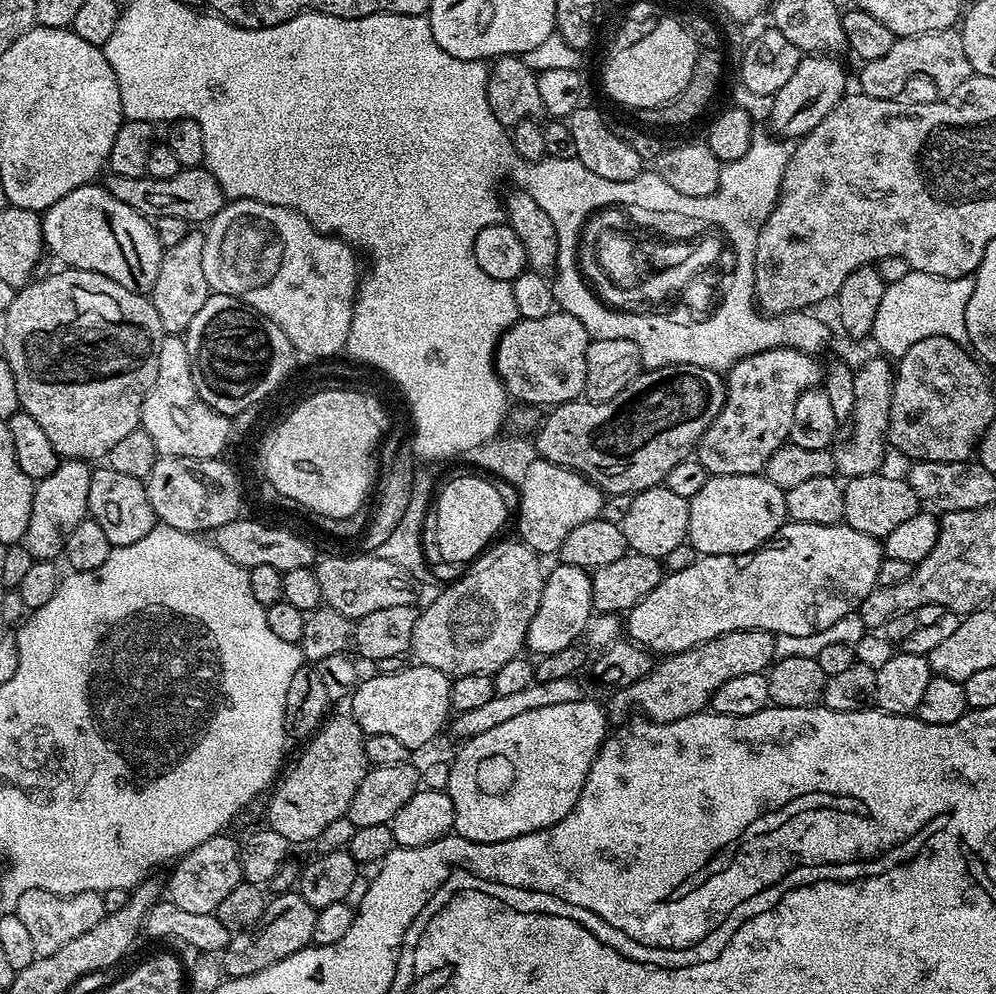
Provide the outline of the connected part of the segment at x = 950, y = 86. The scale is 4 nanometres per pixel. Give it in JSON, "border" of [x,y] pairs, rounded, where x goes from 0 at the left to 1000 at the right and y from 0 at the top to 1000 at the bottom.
{"border":[[[963,27],[950,30],[938,30],[921,36],[906,36],[900,39],[893,52],[886,58],[866,61],[863,72],[862,92],[873,99],[883,101],[899,101],[900,89],[908,89],[915,76],[929,76],[945,98],[951,99],[977,76],[974,58],[970,58],[970,49],[966,46],[966,34]]]}

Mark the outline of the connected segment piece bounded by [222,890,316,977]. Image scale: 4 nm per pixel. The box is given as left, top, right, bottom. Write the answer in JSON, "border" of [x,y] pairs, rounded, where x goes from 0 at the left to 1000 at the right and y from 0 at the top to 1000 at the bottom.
{"border":[[[290,895],[274,900],[254,931],[238,937],[230,945],[223,959],[226,979],[230,983],[259,980],[259,976],[267,976],[267,972],[275,972],[275,968],[283,968],[283,964],[291,964],[291,960],[310,953],[313,950],[316,923],[317,914],[301,901],[300,896]]]}

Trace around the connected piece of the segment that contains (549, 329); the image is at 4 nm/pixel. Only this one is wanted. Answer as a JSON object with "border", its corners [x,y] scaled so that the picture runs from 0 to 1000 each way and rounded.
{"border":[[[556,312],[548,320],[520,321],[498,345],[496,365],[506,393],[526,408],[571,406],[585,399],[588,388],[588,352],[592,339],[576,316]]]}

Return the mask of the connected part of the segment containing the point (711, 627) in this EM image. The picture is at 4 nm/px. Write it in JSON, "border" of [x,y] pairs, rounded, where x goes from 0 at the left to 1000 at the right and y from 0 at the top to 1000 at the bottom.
{"border":[[[788,525],[770,547],[757,555],[746,555],[743,559],[703,559],[689,573],[670,576],[629,618],[629,640],[656,658],[674,658],[746,632],[760,632],[779,640],[821,638],[862,613],[869,598],[882,591],[884,566],[889,561],[881,540],[865,537],[865,533],[857,533],[846,525],[829,529]]]}

